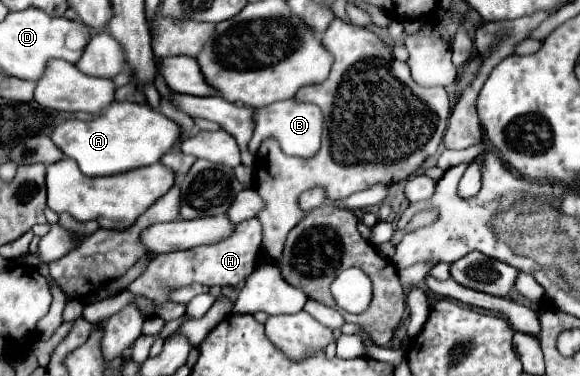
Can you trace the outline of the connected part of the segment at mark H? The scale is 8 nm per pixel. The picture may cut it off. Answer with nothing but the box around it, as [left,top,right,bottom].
[127,219,261,317]

